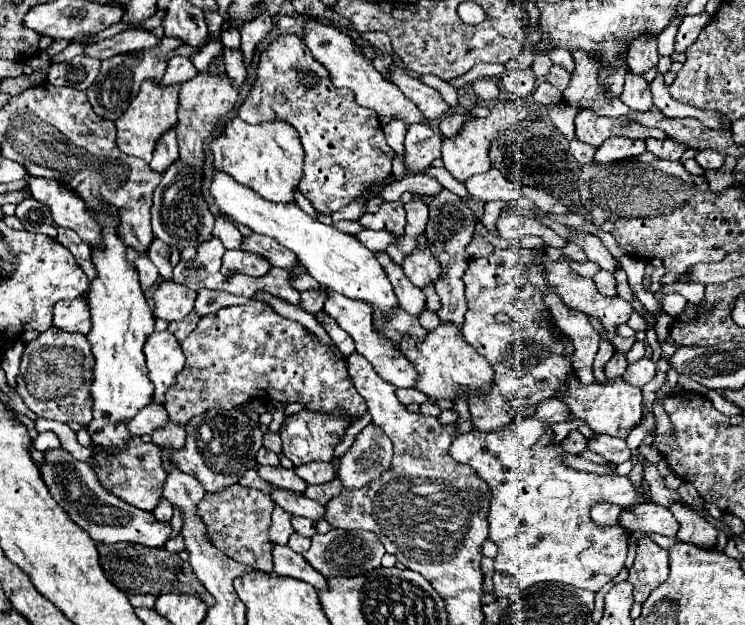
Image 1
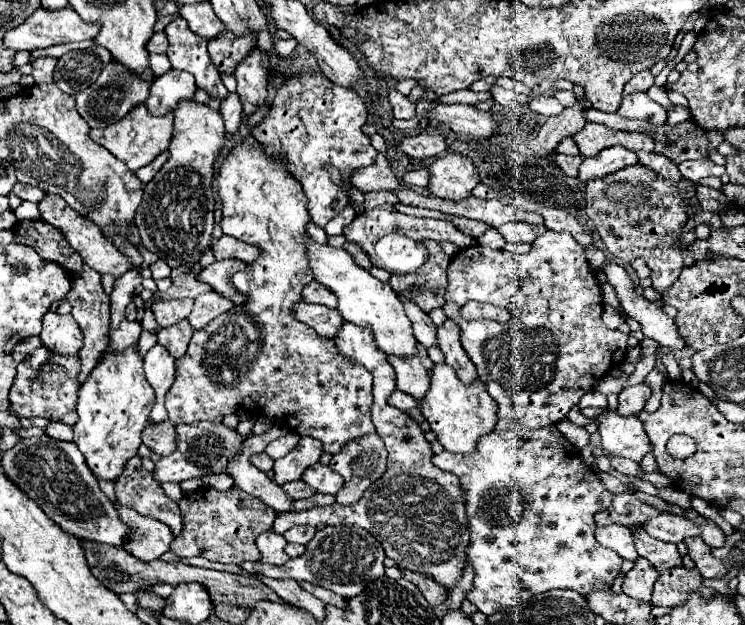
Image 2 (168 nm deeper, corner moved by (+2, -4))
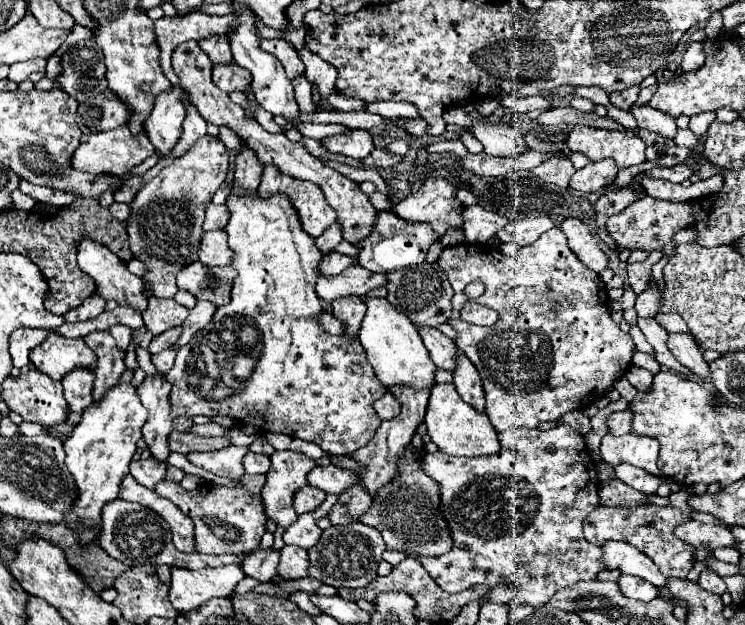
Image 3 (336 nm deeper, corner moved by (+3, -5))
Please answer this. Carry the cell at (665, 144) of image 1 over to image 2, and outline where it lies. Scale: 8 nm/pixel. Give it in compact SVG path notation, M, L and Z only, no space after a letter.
M639 150L637 158L639 158L641 166L651 168L655 174L659 174L665 180L669 180L671 184L677 184L681 180L681 174L677 172L677 166L671 160L667 160L665 156L659 156L655 152L643 152L643 150Z

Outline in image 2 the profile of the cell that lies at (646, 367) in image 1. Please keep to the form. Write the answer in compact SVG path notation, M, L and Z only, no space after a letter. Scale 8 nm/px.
M637 384L631 388L625 388L619 392L619 408L617 412L621 412L621 416L635 416L643 410L645 402L651 396L651 388L647 384Z

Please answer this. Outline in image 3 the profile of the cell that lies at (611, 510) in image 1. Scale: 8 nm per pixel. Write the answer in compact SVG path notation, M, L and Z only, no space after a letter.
M606 541L602 551L608 569L618 569L622 573L638 575L660 589L664 587L666 577L662 577L654 561L644 553L640 553L640 549L636 549L634 545L628 545L626 541Z

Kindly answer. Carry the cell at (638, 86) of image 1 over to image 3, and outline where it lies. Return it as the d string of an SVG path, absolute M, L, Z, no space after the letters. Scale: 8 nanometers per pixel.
M632 105L630 107L630 115L636 119L638 127L644 127L644 129L650 129L654 133L660 133L664 137L674 137L676 135L676 121L672 115L660 111L660 109L654 109L652 105Z

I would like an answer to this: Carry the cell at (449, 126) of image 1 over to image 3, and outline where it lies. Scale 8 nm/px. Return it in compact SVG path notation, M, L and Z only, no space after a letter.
M378 147L378 149L374 149L374 151L364 159L364 165L366 165L366 167L374 167L374 169L378 169L378 167L394 167L394 165L398 165L402 159L404 159L402 155L396 155L396 153L390 153L390 151Z

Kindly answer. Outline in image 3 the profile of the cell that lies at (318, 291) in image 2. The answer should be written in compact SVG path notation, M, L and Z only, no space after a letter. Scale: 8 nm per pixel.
M354 265L334 277L320 275L318 283L316 283L316 295L322 301L332 303L342 297L366 295L368 291L372 291L374 287L380 287L380 285L386 285L384 273L372 273L360 265Z

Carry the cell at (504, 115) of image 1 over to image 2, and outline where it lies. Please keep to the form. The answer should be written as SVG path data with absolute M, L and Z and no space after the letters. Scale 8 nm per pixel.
M447 154L445 158L439 158L429 166L429 184L427 184L427 188L429 188L431 196L461 202L461 200L471 196L471 190L477 186L477 182L479 182L479 174L477 174L475 166L471 164L469 158L465 158L461 154Z

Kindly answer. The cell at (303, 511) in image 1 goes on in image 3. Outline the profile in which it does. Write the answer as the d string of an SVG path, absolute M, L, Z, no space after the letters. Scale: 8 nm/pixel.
M226 447L220 451L212 451L212 453L188 453L188 459L218 475L218 477L228 477L232 481L240 481L244 477L244 465L242 459L244 455L250 451L250 447Z

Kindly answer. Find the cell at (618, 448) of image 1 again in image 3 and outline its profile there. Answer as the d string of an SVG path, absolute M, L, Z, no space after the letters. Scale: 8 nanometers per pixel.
M616 465L614 467L614 473L620 481L626 481L626 485L638 489L638 491L644 491L644 493L654 493L660 485L658 477L646 473L644 469L638 469L638 467L632 467L632 465Z

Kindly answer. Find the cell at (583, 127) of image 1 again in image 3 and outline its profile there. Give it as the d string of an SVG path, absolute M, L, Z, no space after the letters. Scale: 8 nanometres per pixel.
M576 125L566 139L572 151L584 153L590 161L612 157L620 169L646 161L646 143L630 131L606 131L596 127Z

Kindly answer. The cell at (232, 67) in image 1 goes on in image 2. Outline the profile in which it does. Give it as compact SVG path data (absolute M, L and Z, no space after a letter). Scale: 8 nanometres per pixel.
M229 94L229 98L225 98L221 102L219 112L223 114L223 124L227 134L235 134L241 126L241 102L237 94Z

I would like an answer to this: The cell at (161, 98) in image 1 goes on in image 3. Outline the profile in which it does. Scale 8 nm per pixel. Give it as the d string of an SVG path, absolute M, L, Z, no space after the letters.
M120 125L112 131L102 131L102 133L90 133L80 137L80 147L76 149L72 161L76 169L88 171L88 173L114 173L114 175L124 175L136 165L140 165L144 159L154 155L154 145L148 139L148 133L140 131L134 135L128 125Z

